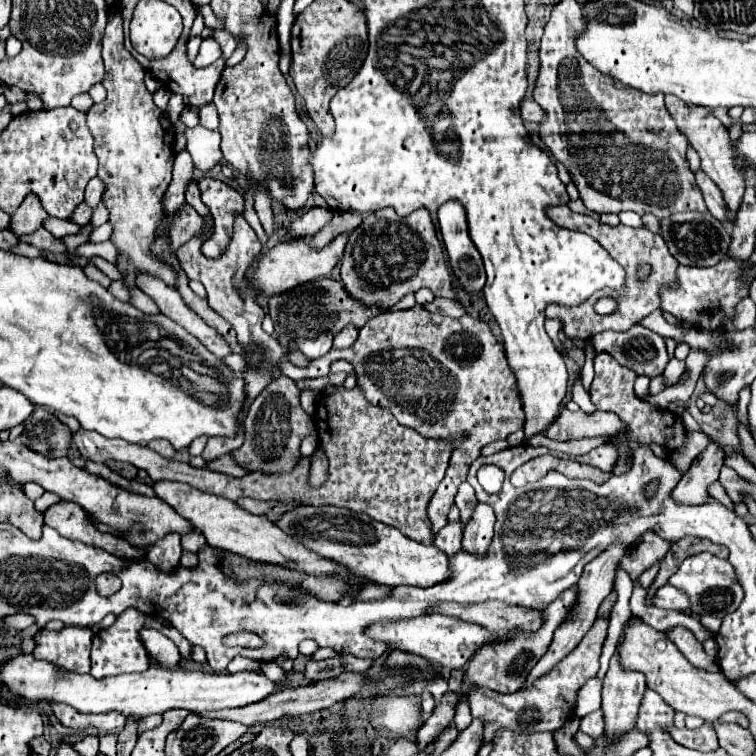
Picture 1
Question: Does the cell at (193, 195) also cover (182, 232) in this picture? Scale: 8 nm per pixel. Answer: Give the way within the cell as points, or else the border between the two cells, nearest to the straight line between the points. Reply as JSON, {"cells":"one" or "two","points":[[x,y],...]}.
{"cells":"two","points":[[187,203],[193,208],[193,211],[196,211],[202,218],[206,218],[206,220],[212,219]]}

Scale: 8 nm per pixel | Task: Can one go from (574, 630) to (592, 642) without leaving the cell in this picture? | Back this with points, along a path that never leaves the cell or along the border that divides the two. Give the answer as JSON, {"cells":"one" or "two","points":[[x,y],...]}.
{"cells":"two","points":[[543,675],[547,674],[580,644],[582,638],[584,638],[592,624],[596,621],[600,604],[612,590]]}

